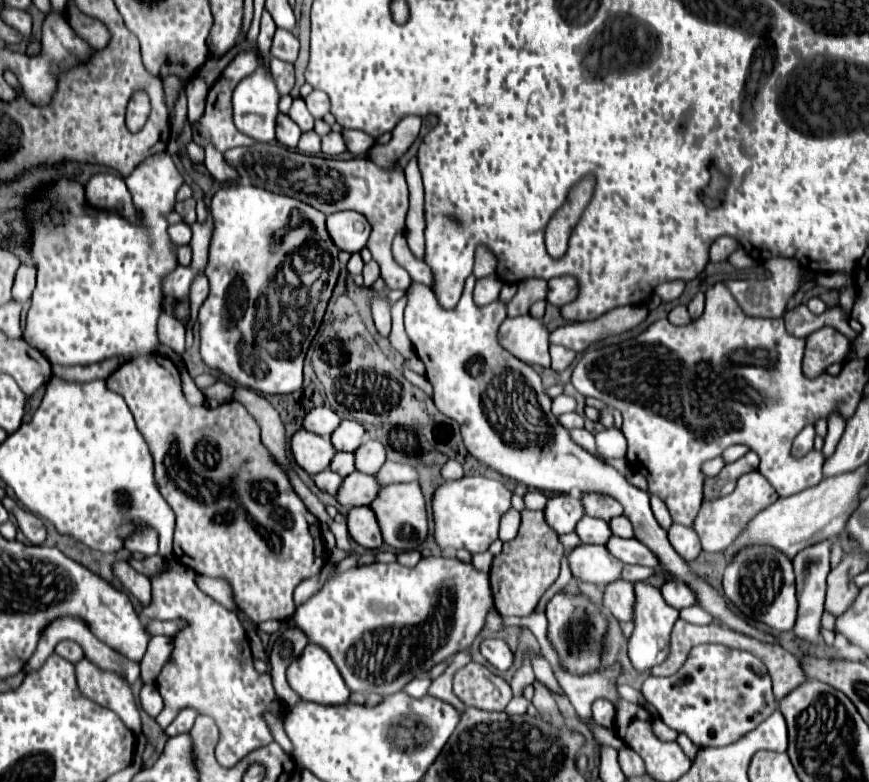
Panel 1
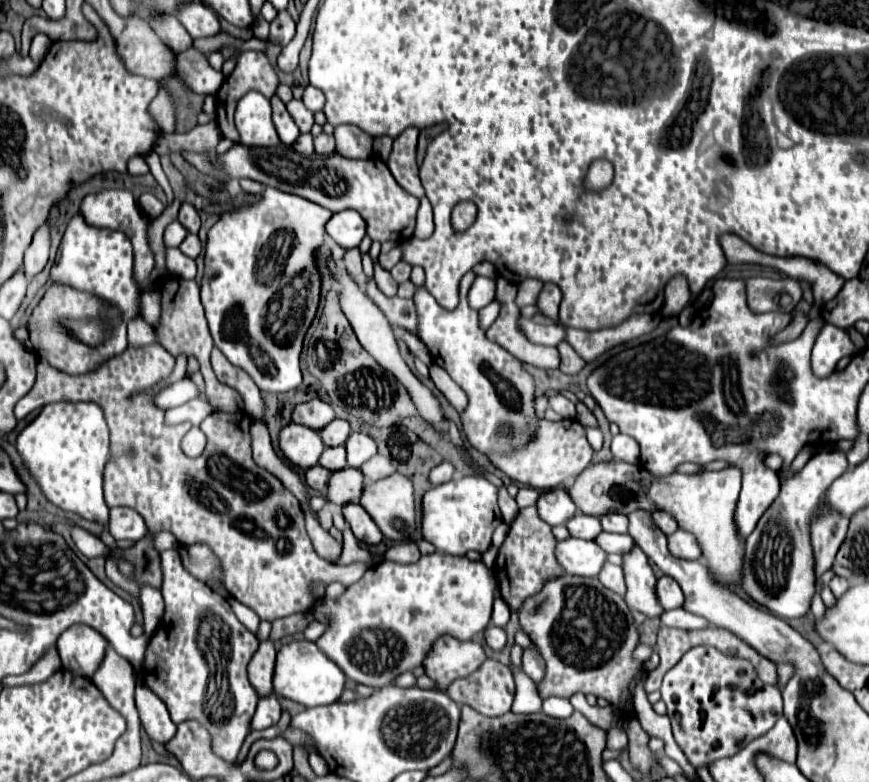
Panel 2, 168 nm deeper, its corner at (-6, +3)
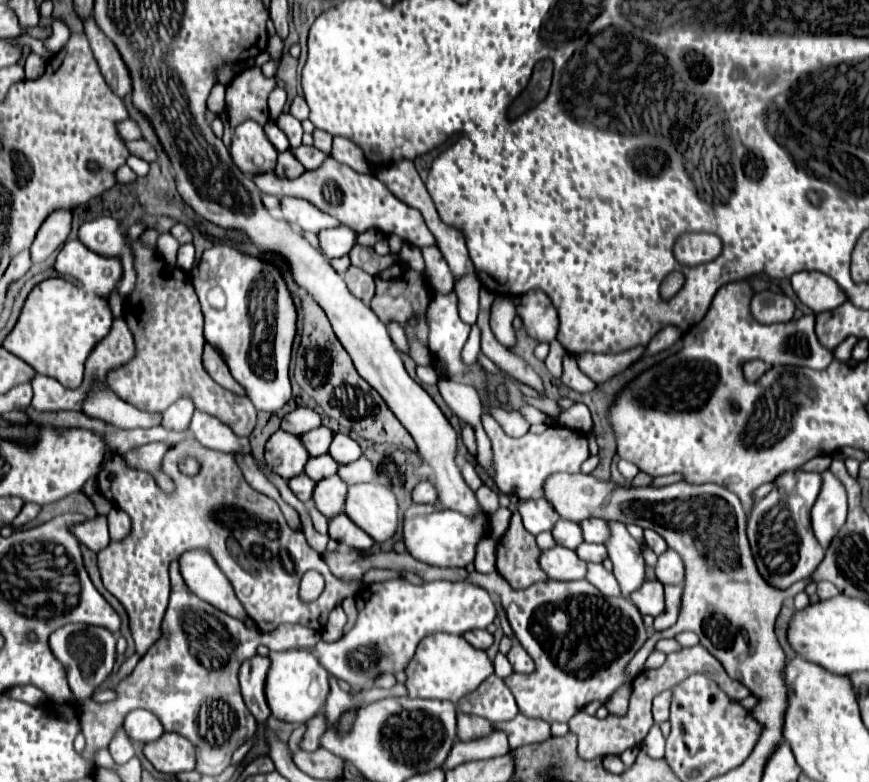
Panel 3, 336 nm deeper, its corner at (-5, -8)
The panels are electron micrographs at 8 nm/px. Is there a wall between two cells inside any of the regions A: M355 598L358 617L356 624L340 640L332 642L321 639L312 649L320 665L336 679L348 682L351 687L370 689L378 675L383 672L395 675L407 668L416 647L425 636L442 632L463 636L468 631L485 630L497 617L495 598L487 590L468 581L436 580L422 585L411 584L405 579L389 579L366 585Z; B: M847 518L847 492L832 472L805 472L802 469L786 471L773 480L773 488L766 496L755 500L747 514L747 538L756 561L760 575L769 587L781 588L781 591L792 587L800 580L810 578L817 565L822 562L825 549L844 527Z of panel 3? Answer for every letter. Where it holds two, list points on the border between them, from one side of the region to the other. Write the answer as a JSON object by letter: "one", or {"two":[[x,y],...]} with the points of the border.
{"A":"one","B":{"two":[[821,473],[820,478],[822,482],[810,510],[810,523],[817,541],[824,549]]}}

